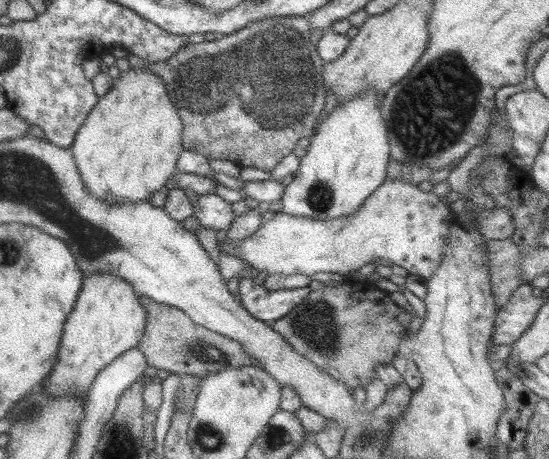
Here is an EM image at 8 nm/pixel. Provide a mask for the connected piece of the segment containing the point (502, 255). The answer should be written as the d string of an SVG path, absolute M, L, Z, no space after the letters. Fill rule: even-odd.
M509 239L488 240L487 251L488 286L496 310L511 297L519 285L527 283L519 276L519 247Z

